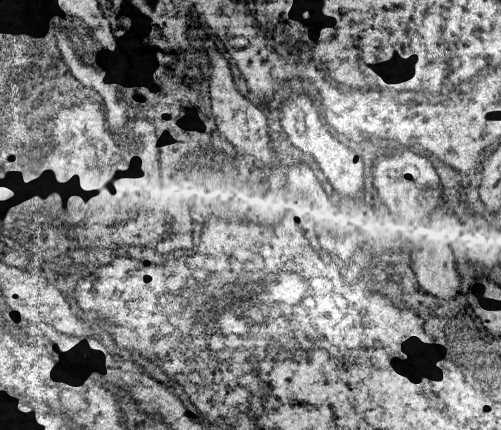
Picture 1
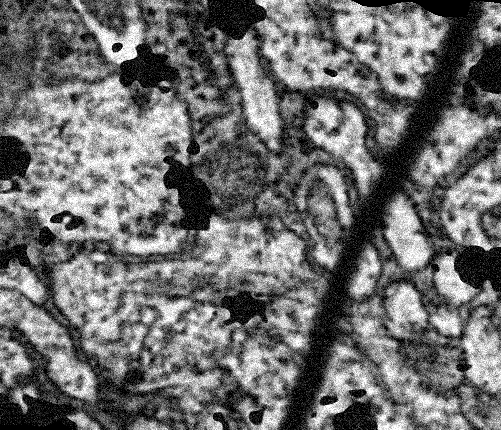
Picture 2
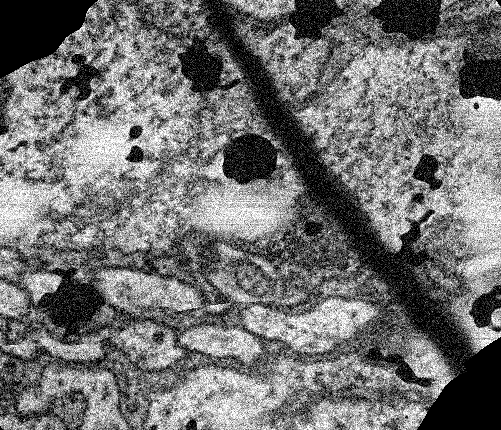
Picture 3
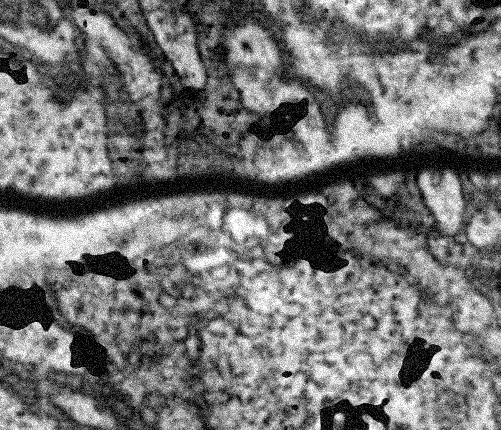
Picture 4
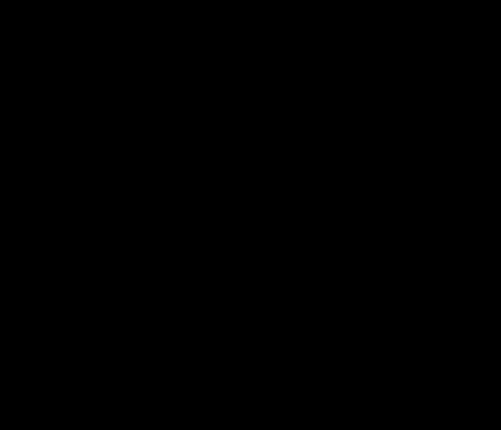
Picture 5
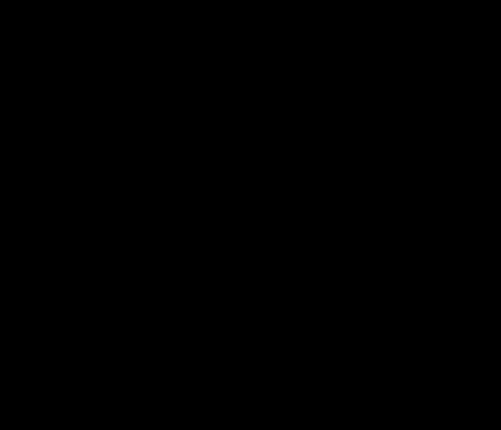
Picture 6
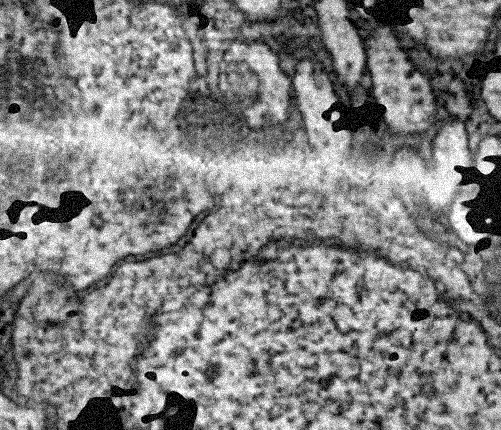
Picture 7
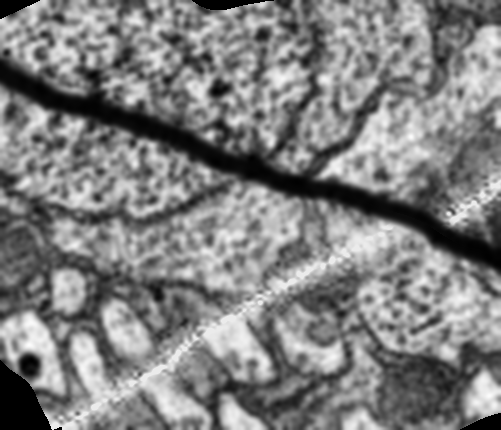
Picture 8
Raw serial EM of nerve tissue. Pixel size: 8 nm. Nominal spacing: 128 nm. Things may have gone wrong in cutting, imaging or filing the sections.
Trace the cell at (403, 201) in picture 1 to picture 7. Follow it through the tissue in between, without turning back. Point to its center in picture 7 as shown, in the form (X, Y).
(349, 59)

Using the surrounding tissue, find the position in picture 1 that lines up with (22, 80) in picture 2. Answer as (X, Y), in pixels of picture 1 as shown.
(0, 105)

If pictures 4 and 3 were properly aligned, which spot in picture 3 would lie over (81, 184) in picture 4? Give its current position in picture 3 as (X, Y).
(387, 194)

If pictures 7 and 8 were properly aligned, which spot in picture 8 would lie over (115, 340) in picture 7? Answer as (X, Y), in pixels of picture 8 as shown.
(328, 64)

